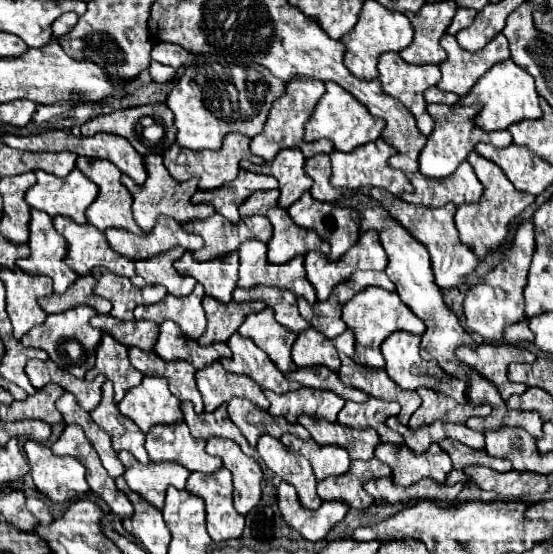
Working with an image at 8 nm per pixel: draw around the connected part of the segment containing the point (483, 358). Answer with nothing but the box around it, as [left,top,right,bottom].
[456,343,530,399]

